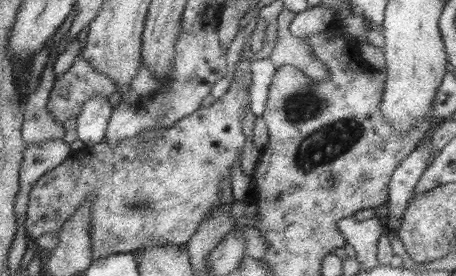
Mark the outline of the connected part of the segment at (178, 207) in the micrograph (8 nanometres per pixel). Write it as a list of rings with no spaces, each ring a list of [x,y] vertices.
[[[240,55],[239,61],[237,63],[237,67],[234,72],[234,77],[231,83],[229,84],[228,91],[216,99],[209,105],[209,107],[199,107],[197,111],[193,111],[189,113],[189,115],[185,117],[181,117],[179,121],[176,121],[171,125],[171,127],[159,128],[159,130],[155,130],[149,136],[149,143],[147,144],[147,138],[143,138],[143,134],[135,134],[133,137],[127,138],[125,140],[119,141],[119,144],[113,144],[113,146],[109,147],[109,144],[103,142],[99,142],[93,145],[84,146],[82,151],[80,152],[70,152],[68,156],[64,159],[64,161],[57,165],[51,171],[47,171],[43,176],[39,177],[33,185],[28,193],[28,204],[26,205],[26,219],[24,221],[24,229],[29,233],[29,237],[31,239],[37,239],[40,235],[49,232],[58,232],[61,229],[61,225],[73,215],[73,211],[85,201],[85,197],[91,201],[91,208],[89,208],[89,239],[91,239],[91,259],[99,259],[99,257],[107,257],[107,255],[111,255],[113,253],[127,253],[131,251],[135,251],[135,249],[141,249],[144,246],[153,246],[157,245],[157,243],[165,243],[165,241],[169,241],[169,243],[175,243],[179,245],[184,245],[187,243],[187,240],[191,238],[193,232],[195,232],[195,228],[197,228],[197,224],[201,222],[201,218],[205,218],[215,206],[221,206],[221,199],[219,199],[219,184],[226,175],[229,175],[231,166],[234,165],[234,160],[237,158],[237,154],[241,153],[241,149],[243,147],[245,141],[245,134],[243,134],[243,129],[241,129],[241,115],[244,107],[248,107],[248,89],[250,83],[250,71],[249,71],[249,62],[252,58],[256,58],[257,55],[251,55],[251,57],[245,58]]]

